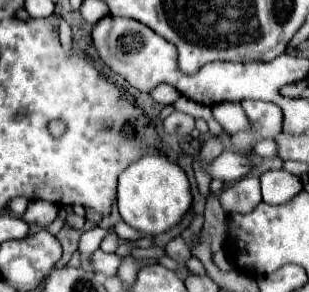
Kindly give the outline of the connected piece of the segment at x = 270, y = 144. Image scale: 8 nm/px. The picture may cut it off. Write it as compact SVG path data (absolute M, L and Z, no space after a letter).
M261 139L259 143L255 143L253 151L259 157L275 157L275 141L273 139Z

